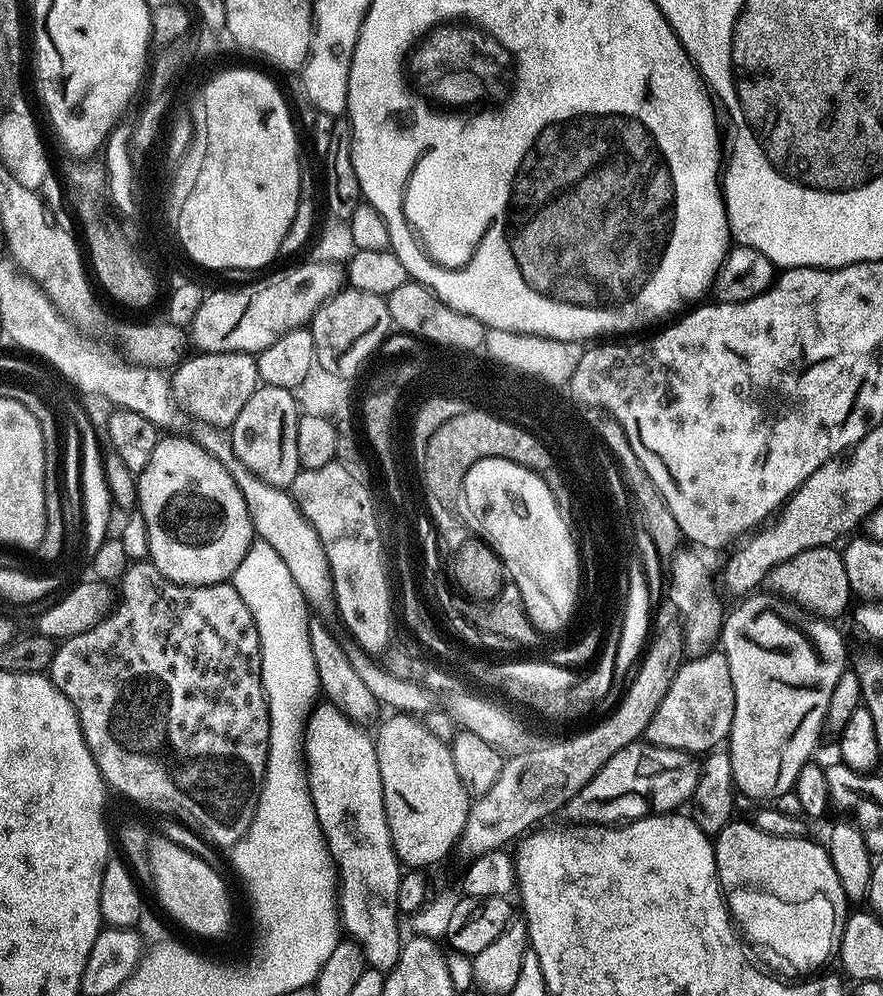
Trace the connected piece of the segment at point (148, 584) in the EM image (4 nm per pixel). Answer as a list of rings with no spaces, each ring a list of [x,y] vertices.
[[[147,559],[129,563],[128,569],[120,575],[118,587],[120,601],[117,602],[116,609],[113,612],[111,609],[90,630],[63,641],[57,647],[47,675],[54,682],[54,686],[58,686],[70,698],[80,719],[90,754],[109,789],[116,791],[117,788],[122,795],[129,796],[132,800],[141,800],[144,804],[152,804],[155,800],[160,804],[169,804],[181,816],[177,817],[185,825],[195,826],[208,844],[219,846],[221,849],[224,847],[224,850],[231,849],[232,845],[237,844],[246,834],[254,818],[260,791],[264,785],[264,775],[268,769],[270,718],[268,699],[264,697],[260,677],[260,639],[254,618],[231,582],[179,584],[163,576]]]

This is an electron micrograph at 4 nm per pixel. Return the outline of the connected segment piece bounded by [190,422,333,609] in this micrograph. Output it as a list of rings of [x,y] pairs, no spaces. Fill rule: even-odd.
[[[201,422],[196,426],[197,428],[190,432],[191,439],[200,444],[202,450],[206,450],[206,454],[218,458],[218,462],[222,462],[222,466],[226,466],[226,474],[230,474],[230,478],[234,478],[234,486],[238,486],[238,490],[242,490],[242,498],[246,502],[246,510],[250,514],[253,533],[259,539],[270,542],[270,546],[274,546],[278,558],[282,558],[282,562],[286,562],[291,576],[294,577],[294,582],[298,582],[298,588],[313,609],[320,608],[323,604],[331,605],[333,603],[332,575],[328,569],[328,559],[324,553],[324,547],[312,523],[300,513],[300,507],[296,505],[291,491],[278,486],[270,486],[270,482],[262,482],[262,478],[258,478],[258,474],[254,474],[254,470],[250,470],[250,466],[246,466],[246,462],[242,462],[242,458],[238,458],[238,454],[234,452],[232,437],[225,429]]]

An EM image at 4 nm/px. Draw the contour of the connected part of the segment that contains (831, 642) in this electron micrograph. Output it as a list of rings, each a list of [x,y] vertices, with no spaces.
[[[748,594],[737,603],[740,605],[725,618],[724,629],[721,632],[719,629],[718,644],[730,666],[734,686],[734,722],[726,746],[732,755],[735,791],[741,797],[760,800],[756,802],[772,802],[777,796],[795,789],[802,766],[813,759],[812,751],[820,740],[820,731],[826,728],[834,690],[842,674],[849,671],[850,664],[848,644],[843,634],[832,625],[835,623],[813,618],[804,608],[775,595],[758,595]]]

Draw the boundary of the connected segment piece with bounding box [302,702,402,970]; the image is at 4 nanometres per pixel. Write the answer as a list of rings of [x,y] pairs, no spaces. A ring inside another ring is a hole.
[[[322,702],[312,713],[307,713],[302,724],[302,764],[306,769],[309,798],[320,833],[324,836],[328,855],[338,873],[338,908],[341,913],[356,912],[353,916],[343,917],[342,924],[357,936],[362,945],[362,956],[367,967],[391,970],[398,962],[402,935],[400,924],[396,921],[398,909],[395,903],[380,900],[380,892],[395,894],[402,875],[402,865],[392,845],[390,826],[386,818],[386,806],[382,794],[382,774],[378,770],[376,742],[371,735],[363,732],[361,725],[351,719],[343,709]]]

